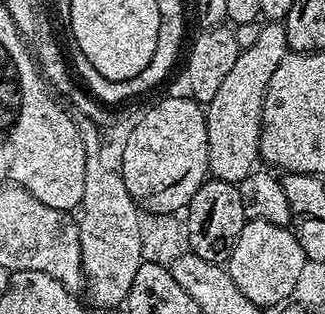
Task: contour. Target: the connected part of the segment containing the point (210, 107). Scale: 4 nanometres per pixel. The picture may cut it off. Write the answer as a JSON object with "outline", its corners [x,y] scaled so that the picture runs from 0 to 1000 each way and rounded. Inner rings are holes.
{"outline":[[[852,67],[818,70],[797,99],[797,121],[772,143],[772,156],[745,162],[723,194],[711,232],[686,245],[686,271],[649,309],[631,341],[631,382],[637,385],[637,513],[643,516],[643,557],[662,570],[683,570],[702,583],[742,586],[778,545],[794,541],[803,500],[803,363],[809,322],[822,309],[822,271],[834,271],[834,232],[858,220],[858,194],[892,172],[883,143],[883,105],[874,83]]]}

